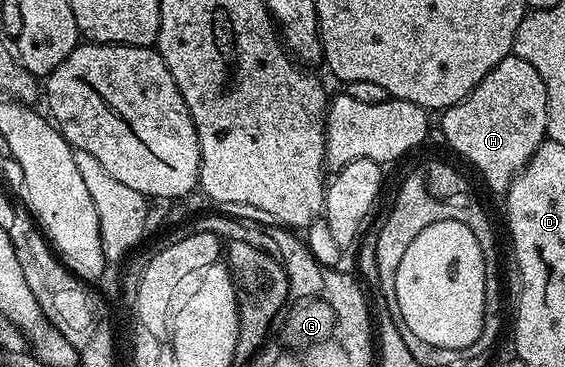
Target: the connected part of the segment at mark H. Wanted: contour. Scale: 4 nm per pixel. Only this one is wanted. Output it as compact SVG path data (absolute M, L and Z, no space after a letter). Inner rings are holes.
M513 54L506 56L458 104L441 113L440 127L449 150L459 152L498 194L505 193L530 155L547 139L548 90L540 70Z

